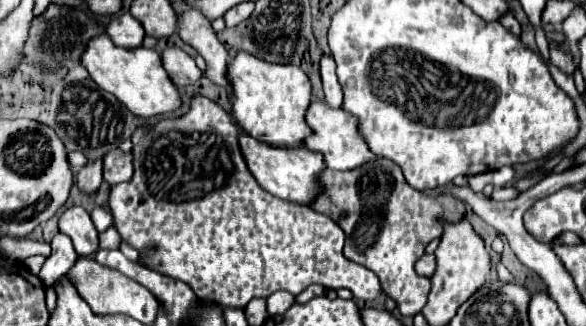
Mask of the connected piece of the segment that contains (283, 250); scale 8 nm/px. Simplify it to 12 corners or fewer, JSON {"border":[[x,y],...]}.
{"border":[[197,95],[137,129],[121,239],[199,299],[385,297],[345,233],[263,191]]}

